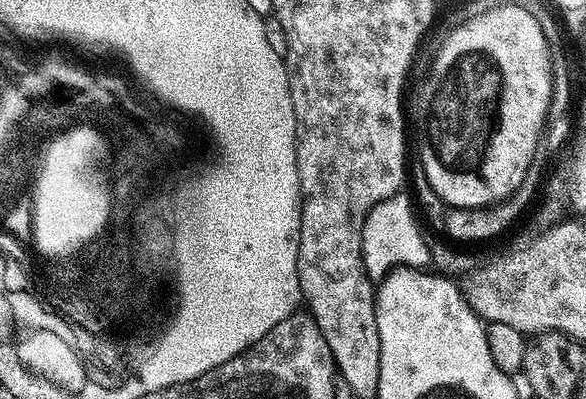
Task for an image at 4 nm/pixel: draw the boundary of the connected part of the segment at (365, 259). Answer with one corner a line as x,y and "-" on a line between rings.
405,192
391,196
369,209
369,215
363,224
361,241
361,262
365,266
366,278
386,278
391,271
399,269
400,266
425,268
430,265
431,246
429,242
425,243
425,238
417,227
416,217
418,218
418,215
415,213
414,203

